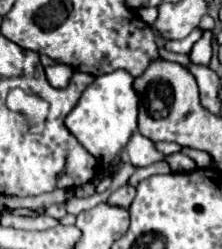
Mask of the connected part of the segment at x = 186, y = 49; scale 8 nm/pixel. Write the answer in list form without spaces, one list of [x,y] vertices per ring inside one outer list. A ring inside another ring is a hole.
[[[196,27],[188,37],[180,39],[180,41],[166,41],[166,49],[172,53],[180,53],[180,55],[188,55],[192,51],[192,45],[202,37],[202,29]]]

